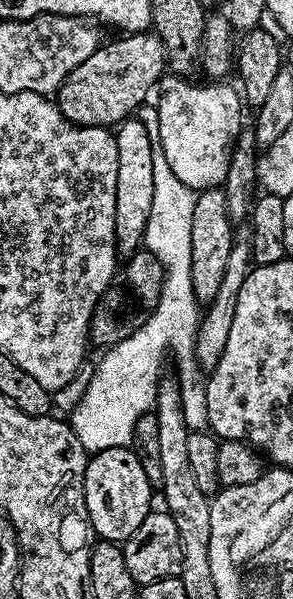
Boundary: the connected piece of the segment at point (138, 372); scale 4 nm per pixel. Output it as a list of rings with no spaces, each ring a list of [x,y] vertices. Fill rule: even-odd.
[[[159,143],[153,144],[152,150],[154,151],[154,179],[156,182],[154,183],[154,203],[150,203],[150,219],[146,219],[143,248],[154,254],[164,269],[164,282],[158,299],[158,307],[154,307],[150,316],[137,329],[131,330],[126,339],[122,339],[105,352],[108,354],[97,363],[96,370],[93,371],[92,378],[89,379],[85,389],[83,376],[77,375],[74,379],[70,379],[70,383],[66,383],[54,393],[54,405],[57,410],[74,408],[76,400],[81,396],[76,410],[73,411],[72,417],[70,416],[70,424],[74,435],[78,435],[82,447],[87,449],[89,454],[101,453],[110,447],[131,446],[134,423],[138,423],[138,419],[144,413],[155,410],[156,392],[162,380],[160,368],[164,365],[164,356],[167,355],[168,349],[176,356],[176,365],[180,368],[178,380],[184,394],[184,418],[188,428],[192,431],[208,429],[206,399],[204,390],[200,386],[202,370],[196,364],[196,332],[200,326],[202,305],[196,300],[194,279],[190,277],[190,223],[194,220],[197,190],[191,189],[174,175],[169,163],[166,163],[165,152],[162,151]]]

